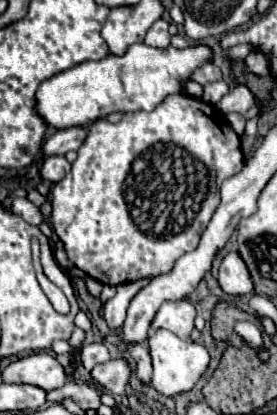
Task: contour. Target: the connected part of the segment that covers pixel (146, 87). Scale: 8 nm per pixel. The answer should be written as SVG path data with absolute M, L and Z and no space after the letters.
M132 44L124 56L108 54L102 60L82 62L44 80L36 92L36 106L44 120L58 130L90 126L94 120L104 118L110 112L150 112L160 106L166 96L182 92L192 72L210 60L212 48L206 44L194 44L184 50L174 46L156 50L146 44Z

